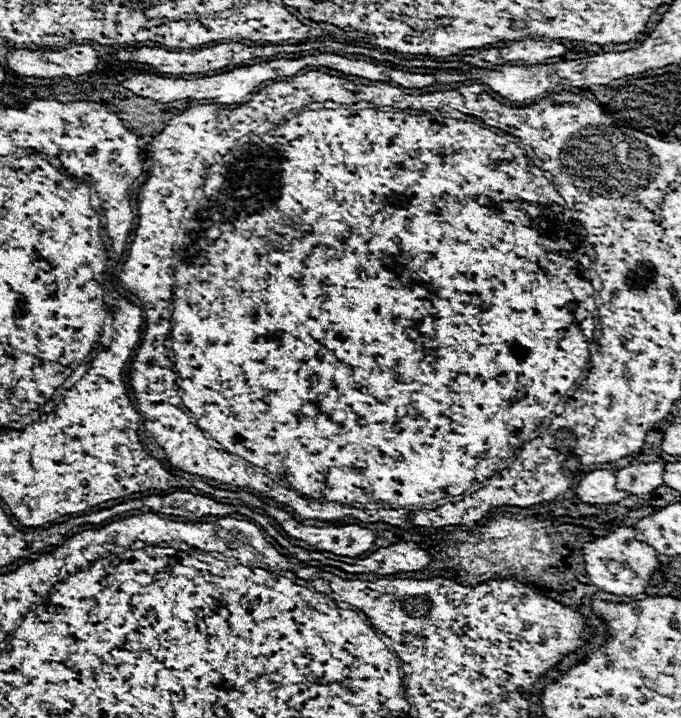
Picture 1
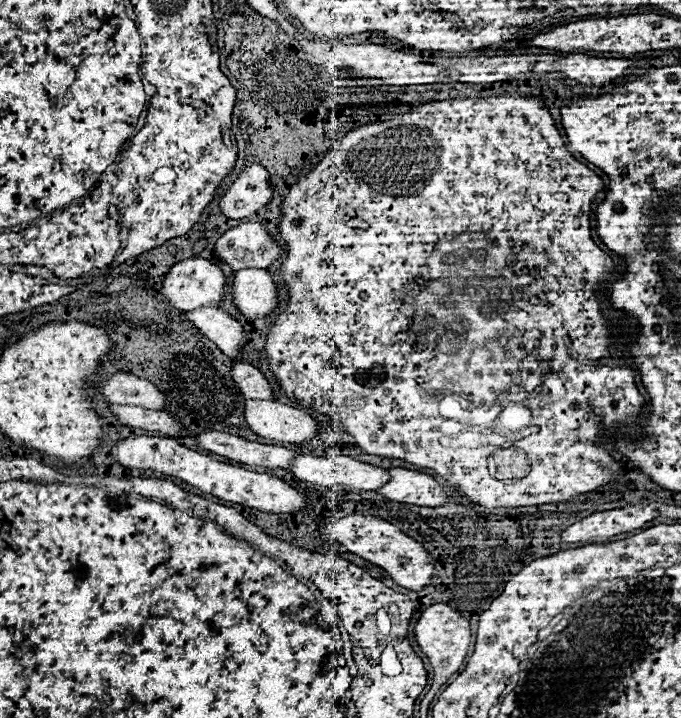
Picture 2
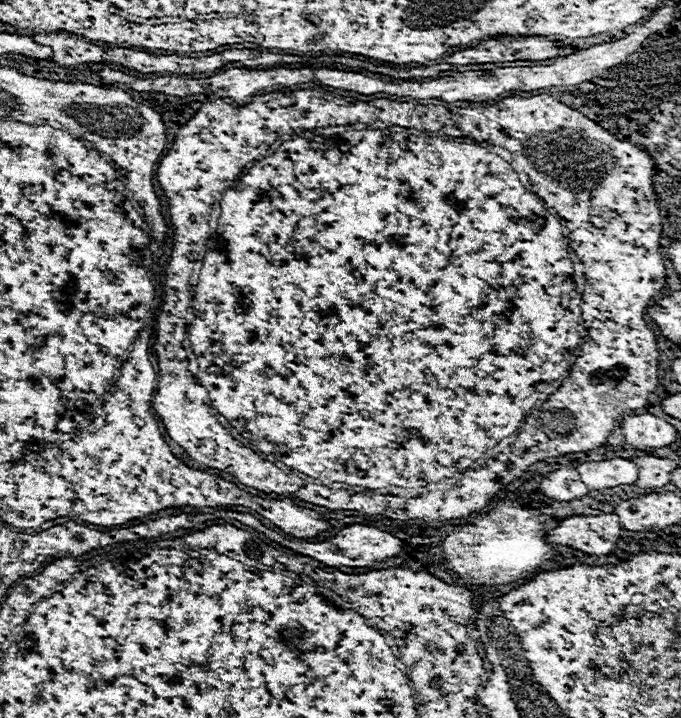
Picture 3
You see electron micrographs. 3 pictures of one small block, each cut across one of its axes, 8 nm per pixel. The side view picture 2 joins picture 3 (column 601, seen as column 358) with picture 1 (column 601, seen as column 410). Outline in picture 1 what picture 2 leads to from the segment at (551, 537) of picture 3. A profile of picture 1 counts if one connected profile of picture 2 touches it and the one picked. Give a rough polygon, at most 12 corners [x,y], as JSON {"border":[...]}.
{"border":[[632,528],[588,542],[582,554],[602,592],[636,596],[660,566]]}

